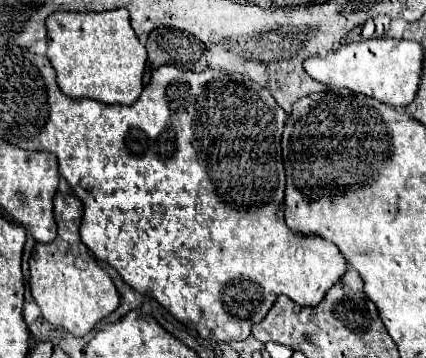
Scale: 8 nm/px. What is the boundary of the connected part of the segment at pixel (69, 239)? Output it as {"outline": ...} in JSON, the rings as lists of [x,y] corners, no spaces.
{"outline":[[[58,193],[54,199],[54,217],[58,223],[58,237],[50,245],[38,243],[32,249],[30,289],[48,323],[70,331],[74,337],[84,337],[100,319],[118,309],[120,297],[108,273],[96,265],[80,239],[80,199],[76,195]]]}

